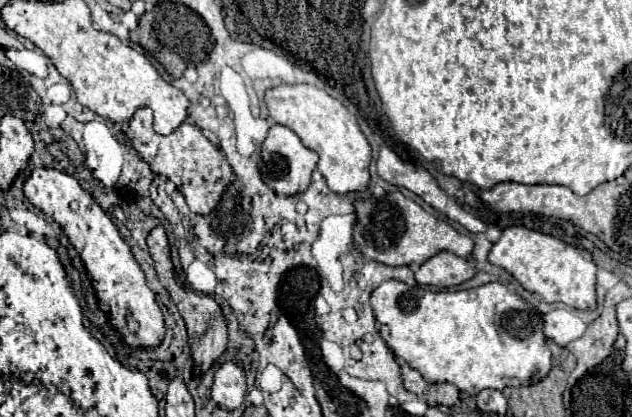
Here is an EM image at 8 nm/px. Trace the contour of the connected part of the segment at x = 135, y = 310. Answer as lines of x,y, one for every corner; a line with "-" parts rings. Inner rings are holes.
54,168
32,170
24,184
24,194
38,210
60,224
70,244
80,254
92,288
96,290
98,308
106,312
110,328
120,334
124,344
132,348
156,348
166,334
162,310
156,304
154,292
144,282
144,272
134,260
130,246
120,238
118,228
106,216
106,212
92,200
86,190
80,188
74,176
-
130,318
134,320
134,332
130,328

